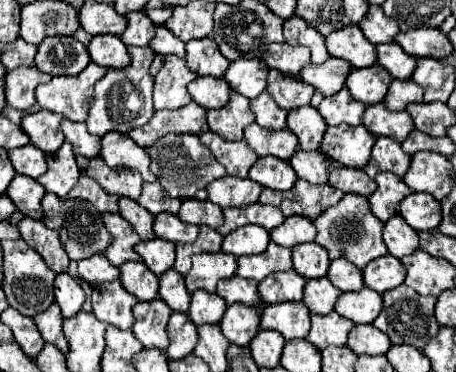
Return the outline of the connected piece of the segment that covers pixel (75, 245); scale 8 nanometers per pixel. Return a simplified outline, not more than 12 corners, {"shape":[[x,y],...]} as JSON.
{"shape":[[45,194],[45,226],[71,260],[105,254],[113,236],[87,200]]}

